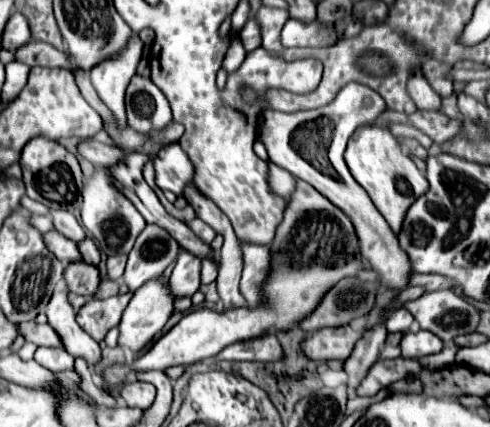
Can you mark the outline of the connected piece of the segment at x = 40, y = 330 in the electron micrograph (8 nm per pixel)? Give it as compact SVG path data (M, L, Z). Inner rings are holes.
M25 322L25 324L19 326L19 332L25 336L27 342L33 342L37 346L51 346L51 348L61 348L63 346L59 334L49 324Z

